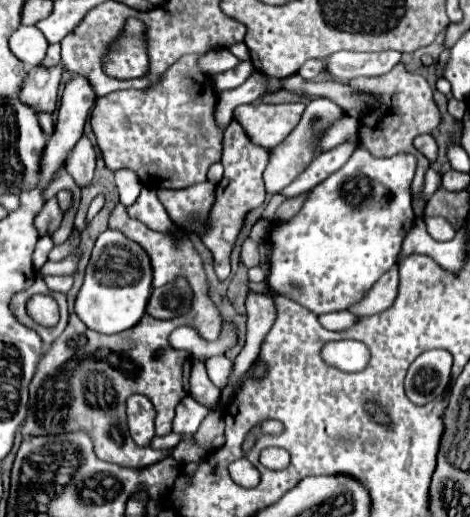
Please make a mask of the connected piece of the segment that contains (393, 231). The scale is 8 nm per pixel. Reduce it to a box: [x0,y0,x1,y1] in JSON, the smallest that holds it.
[270,148,414,314]

